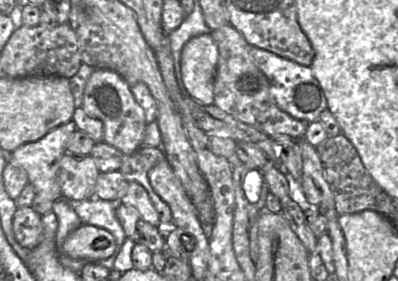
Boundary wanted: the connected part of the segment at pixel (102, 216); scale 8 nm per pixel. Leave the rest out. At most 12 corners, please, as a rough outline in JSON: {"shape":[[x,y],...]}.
{"shape":[[68,201],[82,224],[114,236],[118,255],[127,238],[116,216],[120,202]]}

